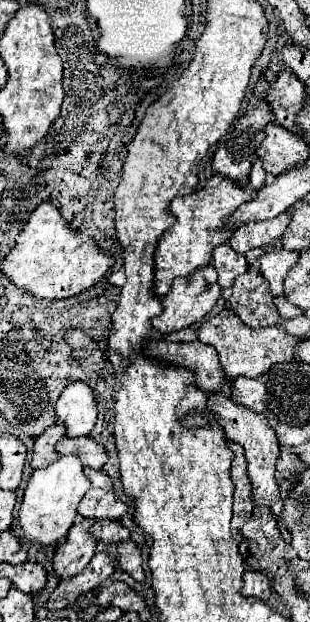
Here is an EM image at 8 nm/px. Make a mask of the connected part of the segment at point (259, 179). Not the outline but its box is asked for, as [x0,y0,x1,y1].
[250,159,266,189]

